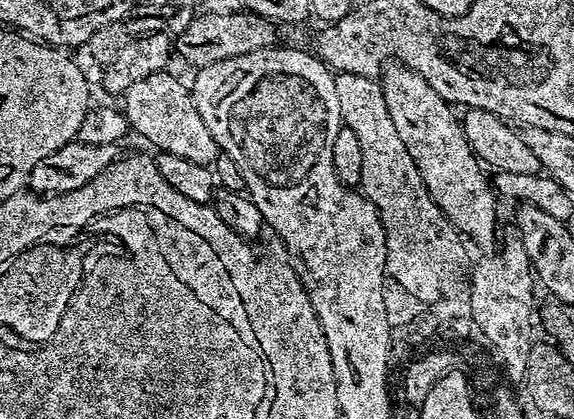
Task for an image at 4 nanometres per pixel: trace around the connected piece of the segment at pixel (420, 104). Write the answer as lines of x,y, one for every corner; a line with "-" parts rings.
400,64
390,65
384,71
380,84
391,121
416,168
419,168
419,175
431,199
470,243
473,241
477,246
487,246
483,248
492,247
499,238
496,206
499,198
491,182
489,186
485,179
483,163
473,154
471,144
467,144
458,111
445,102
443,96
427,84
427,80
423,80
418,70
409,70

